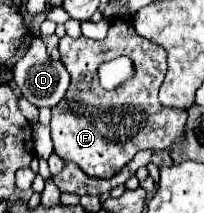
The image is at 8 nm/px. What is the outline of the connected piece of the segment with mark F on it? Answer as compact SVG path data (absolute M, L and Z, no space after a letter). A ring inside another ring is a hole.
M116 17L110 23L108 35L102 41L64 35L60 39L60 55L72 83L64 99L52 107L52 141L54 153L64 161L76 163L90 177L116 175L140 149L166 151L186 139L184 109L164 107L158 101L158 87L166 73L166 53L156 43L142 39L132 25L130 17ZM126 55L134 61L136 77L116 91L102 89L98 81L98 65L106 59Z

